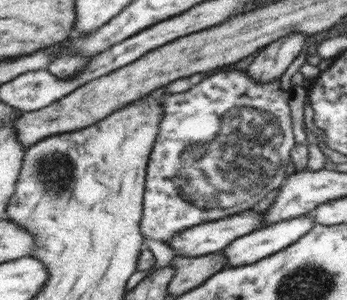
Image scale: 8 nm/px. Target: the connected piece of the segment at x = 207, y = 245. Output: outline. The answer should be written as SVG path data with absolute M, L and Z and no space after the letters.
M249 209L231 215L231 219L201 223L174 235L165 244L172 250L175 249L175 256L207 255L227 247L233 239L259 229L264 222L262 214Z

